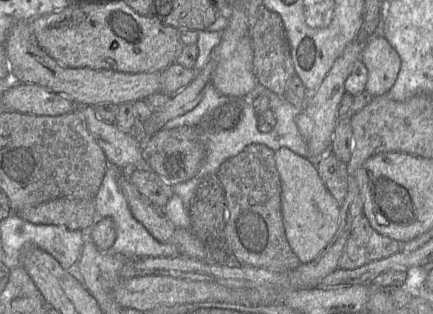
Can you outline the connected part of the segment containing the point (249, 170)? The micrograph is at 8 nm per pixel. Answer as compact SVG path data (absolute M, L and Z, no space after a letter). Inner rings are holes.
M250 144L239 154L221 164L217 178L222 184L227 204L225 236L238 265L289 273L301 264L287 241L281 210L281 180L276 167L275 151L262 144Z

